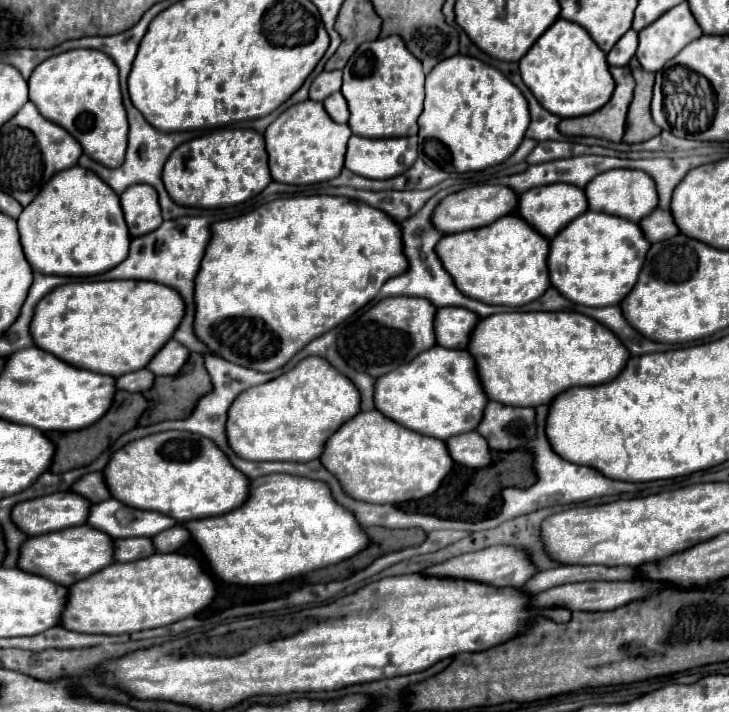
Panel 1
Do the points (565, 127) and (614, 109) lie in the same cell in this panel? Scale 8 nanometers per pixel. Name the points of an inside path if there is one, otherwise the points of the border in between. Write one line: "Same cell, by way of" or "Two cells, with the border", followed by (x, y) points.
Same cell, by way of (591, 122)

